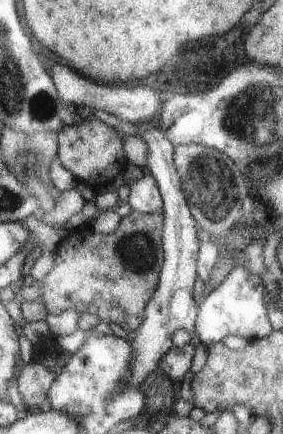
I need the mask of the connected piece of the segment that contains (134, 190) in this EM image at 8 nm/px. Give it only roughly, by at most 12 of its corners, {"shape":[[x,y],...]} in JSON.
{"shape":[[148,172],[131,182],[133,211],[160,212],[159,186]]}

